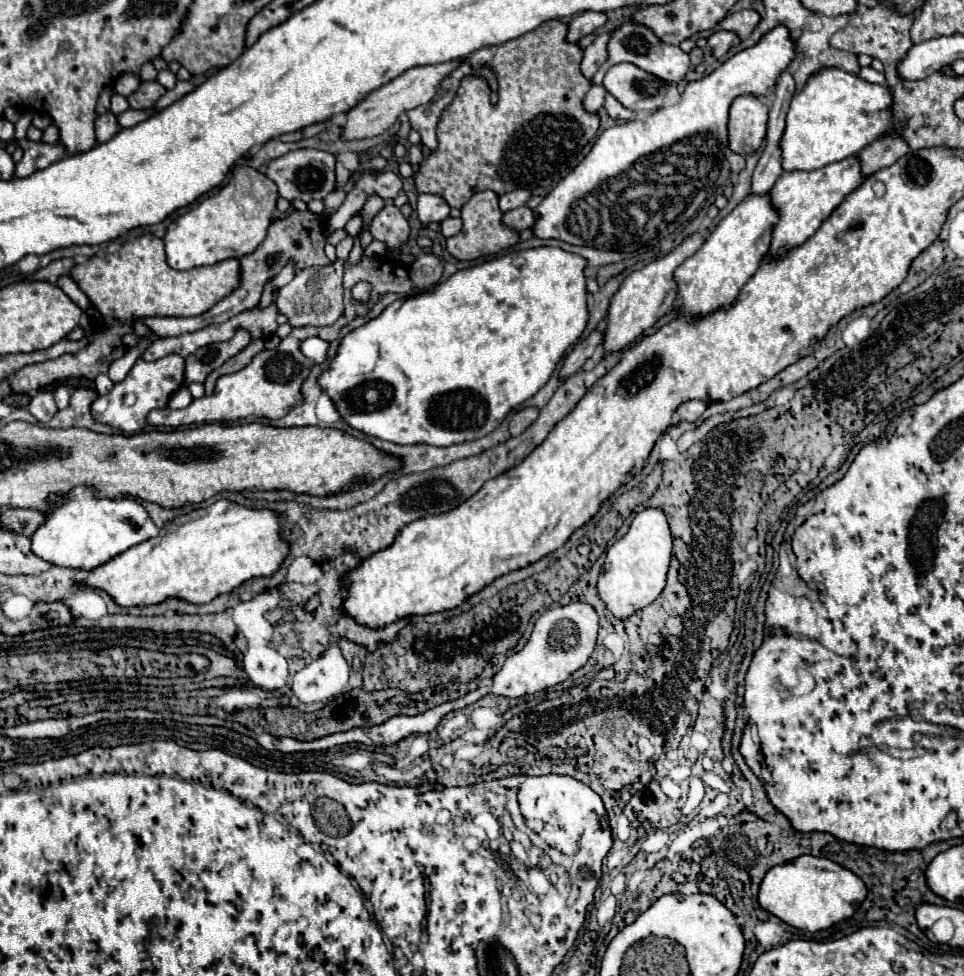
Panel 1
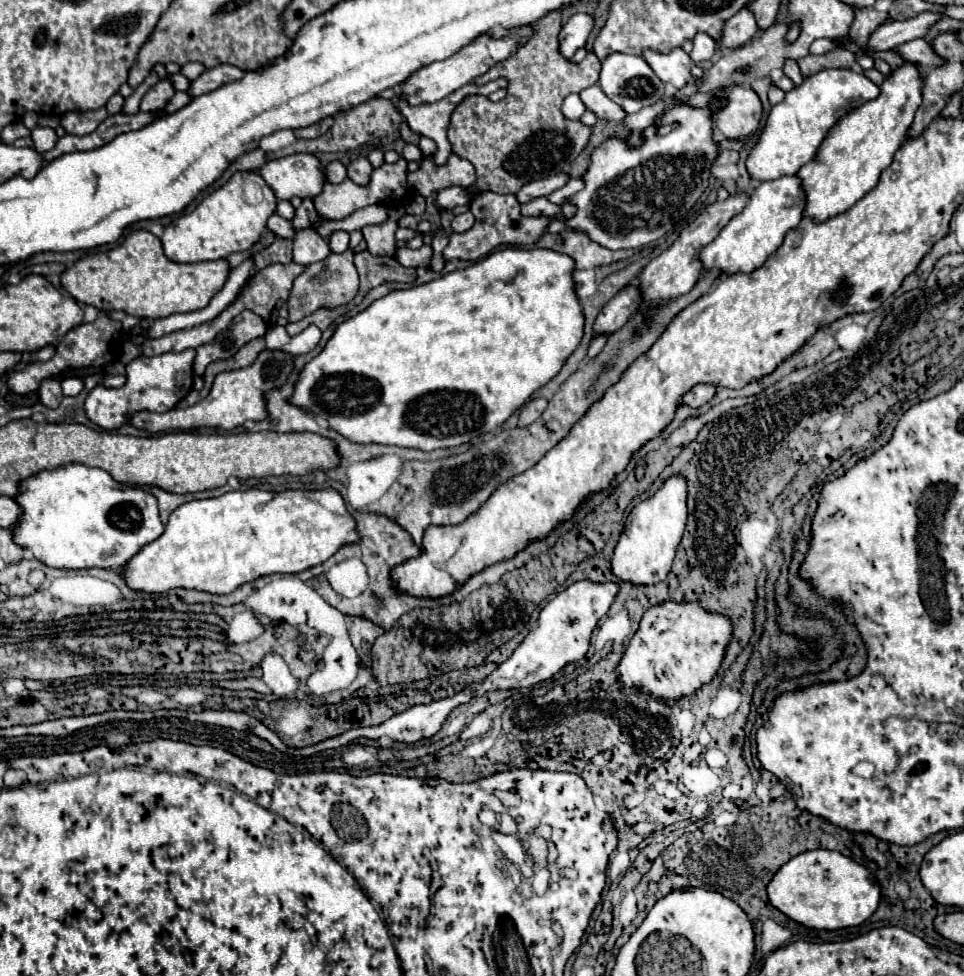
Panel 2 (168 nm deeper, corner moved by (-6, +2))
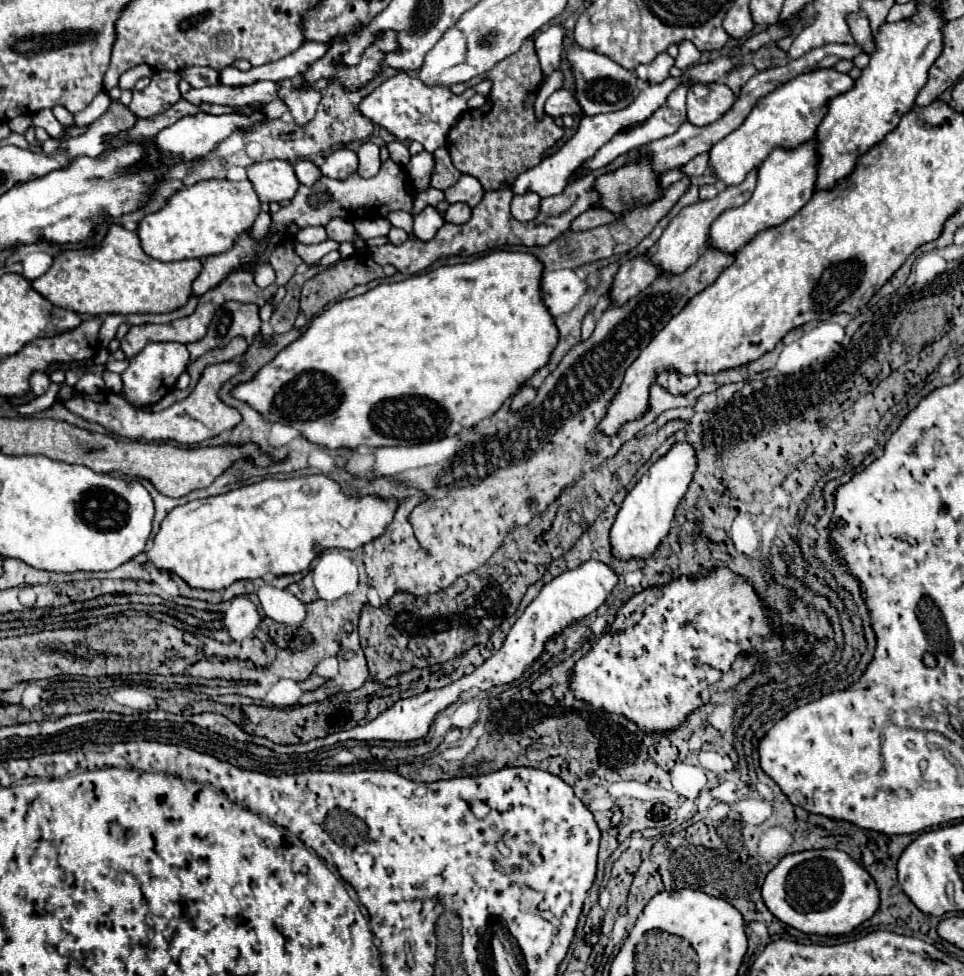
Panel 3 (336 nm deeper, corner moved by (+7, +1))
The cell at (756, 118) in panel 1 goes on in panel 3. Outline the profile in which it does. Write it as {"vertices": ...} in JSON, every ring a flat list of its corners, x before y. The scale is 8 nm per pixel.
{"vertices":[[721,82,691,86,687,92,687,118,695,126,717,122,735,104,735,94]]}

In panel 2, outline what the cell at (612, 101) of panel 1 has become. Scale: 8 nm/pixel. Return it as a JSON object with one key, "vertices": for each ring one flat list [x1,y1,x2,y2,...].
{"vertices":[[592,85,584,91,580,91,580,101,586,105,588,111,592,111,598,119,614,119,620,121,626,113,622,111,622,107,618,107,612,99,608,99,604,95,604,91,600,89,600,85]]}

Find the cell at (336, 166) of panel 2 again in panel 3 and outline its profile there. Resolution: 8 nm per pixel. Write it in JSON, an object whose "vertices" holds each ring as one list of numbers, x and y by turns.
{"vertices":[[299,160,295,164,295,174,297,174,297,180,305,186,313,186,315,182,321,180,321,170,311,162,311,160]]}

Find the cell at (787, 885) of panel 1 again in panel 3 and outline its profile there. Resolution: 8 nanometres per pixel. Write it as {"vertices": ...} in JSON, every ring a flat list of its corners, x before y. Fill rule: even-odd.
{"vertices":[[809,850,781,858,767,874,761,896,765,906,781,922,805,934,847,934,869,920,879,906,879,892,869,872,841,850],[795,870,795,898,789,894,791,872]]}

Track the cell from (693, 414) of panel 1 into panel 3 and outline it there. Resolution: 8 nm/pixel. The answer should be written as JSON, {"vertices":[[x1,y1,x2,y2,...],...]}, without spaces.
{"vertices":[[671,372,671,374,667,374,667,384,665,384,665,388,671,392,671,394,675,394,675,396,685,396,685,394,689,394,693,388,697,388,697,384,699,384,699,378,693,374,693,376,681,376,681,374,675,374,675,372]]}

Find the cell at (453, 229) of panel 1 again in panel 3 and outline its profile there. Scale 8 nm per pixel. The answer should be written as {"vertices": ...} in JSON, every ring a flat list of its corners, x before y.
{"vertices":[[463,202,451,204,449,210,445,212,445,222,449,224,465,224,469,218,471,218,471,208]]}

